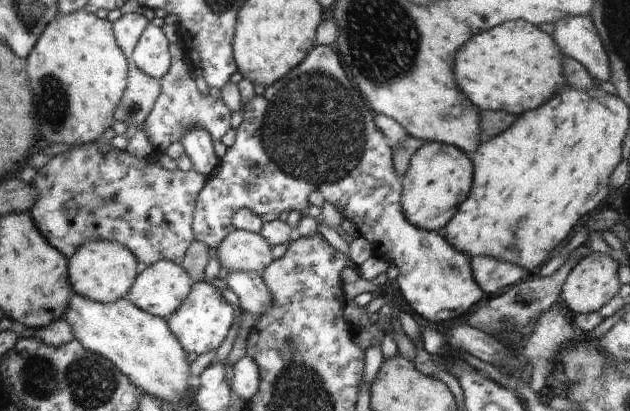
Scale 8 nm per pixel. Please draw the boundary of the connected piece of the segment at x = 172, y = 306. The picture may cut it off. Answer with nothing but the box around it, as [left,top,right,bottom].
[125,260,192,320]

